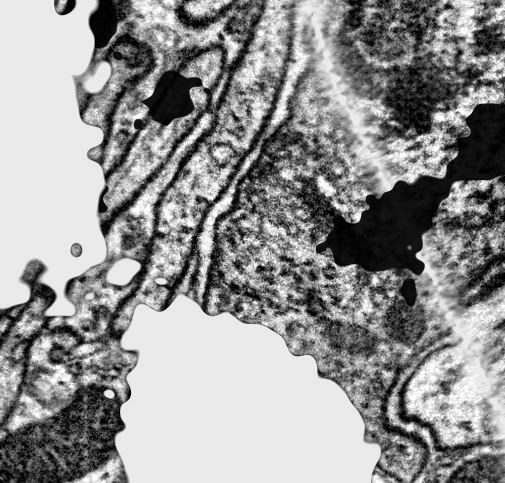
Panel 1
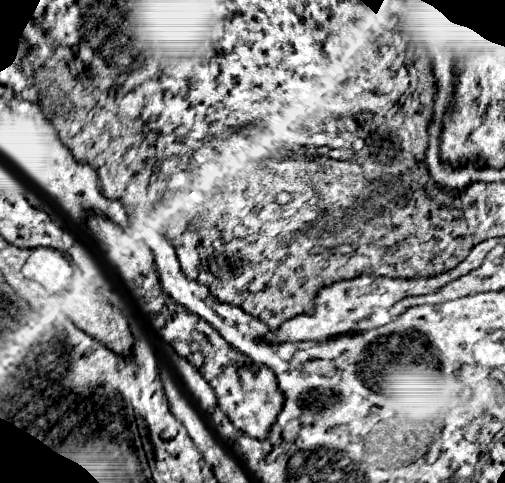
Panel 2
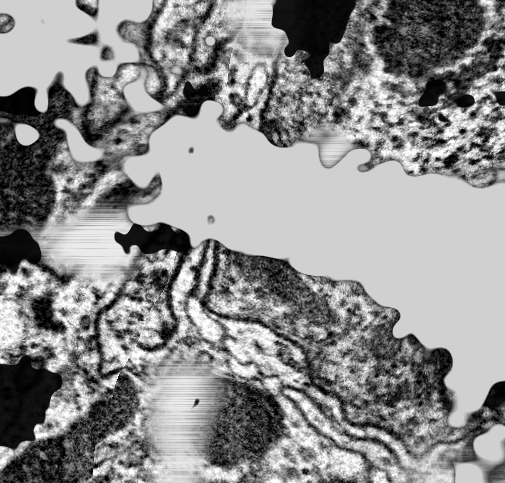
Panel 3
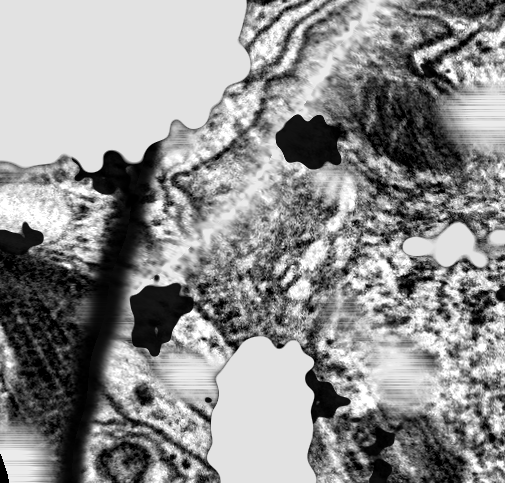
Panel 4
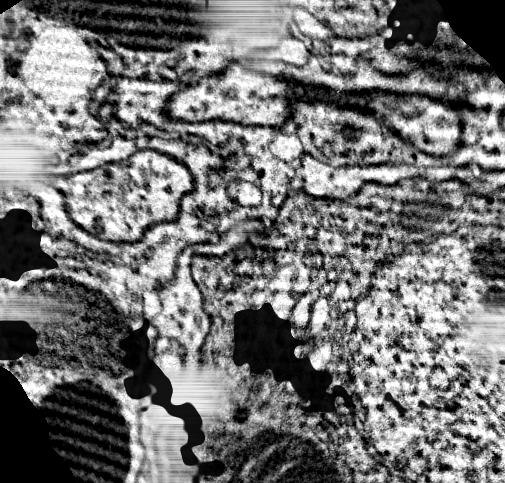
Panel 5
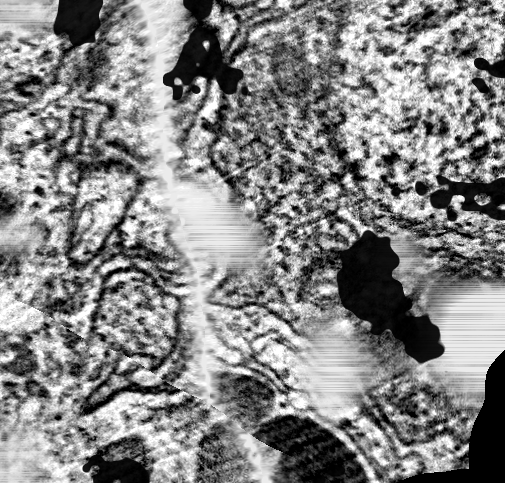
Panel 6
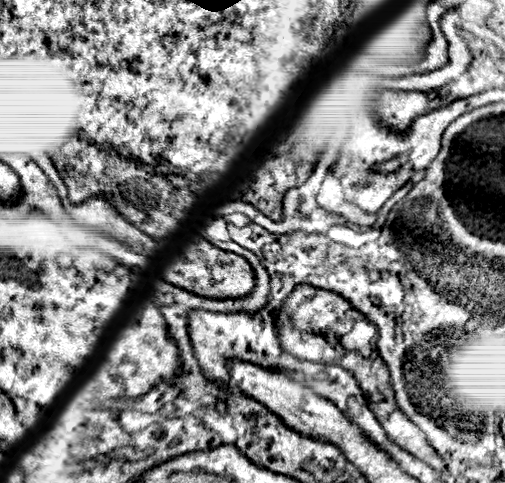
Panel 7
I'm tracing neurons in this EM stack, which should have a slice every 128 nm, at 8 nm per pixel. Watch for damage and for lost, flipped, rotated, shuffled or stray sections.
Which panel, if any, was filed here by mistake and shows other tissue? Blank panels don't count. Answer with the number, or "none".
none

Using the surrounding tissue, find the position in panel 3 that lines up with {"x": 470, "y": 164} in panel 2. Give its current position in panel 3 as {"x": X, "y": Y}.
{"x": 435, "y": 372}

